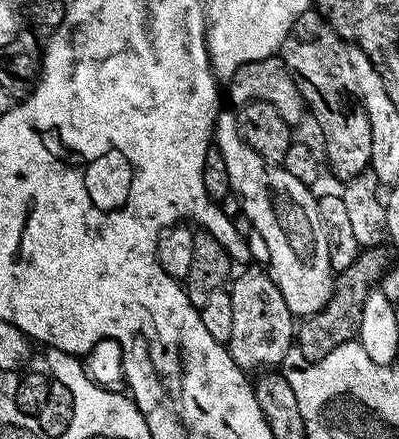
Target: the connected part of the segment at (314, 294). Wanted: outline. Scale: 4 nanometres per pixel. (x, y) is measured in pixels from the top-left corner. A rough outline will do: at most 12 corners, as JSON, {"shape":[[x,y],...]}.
{"shape":[[215,119],[242,217],[293,316],[325,308],[336,275],[312,187]]}

